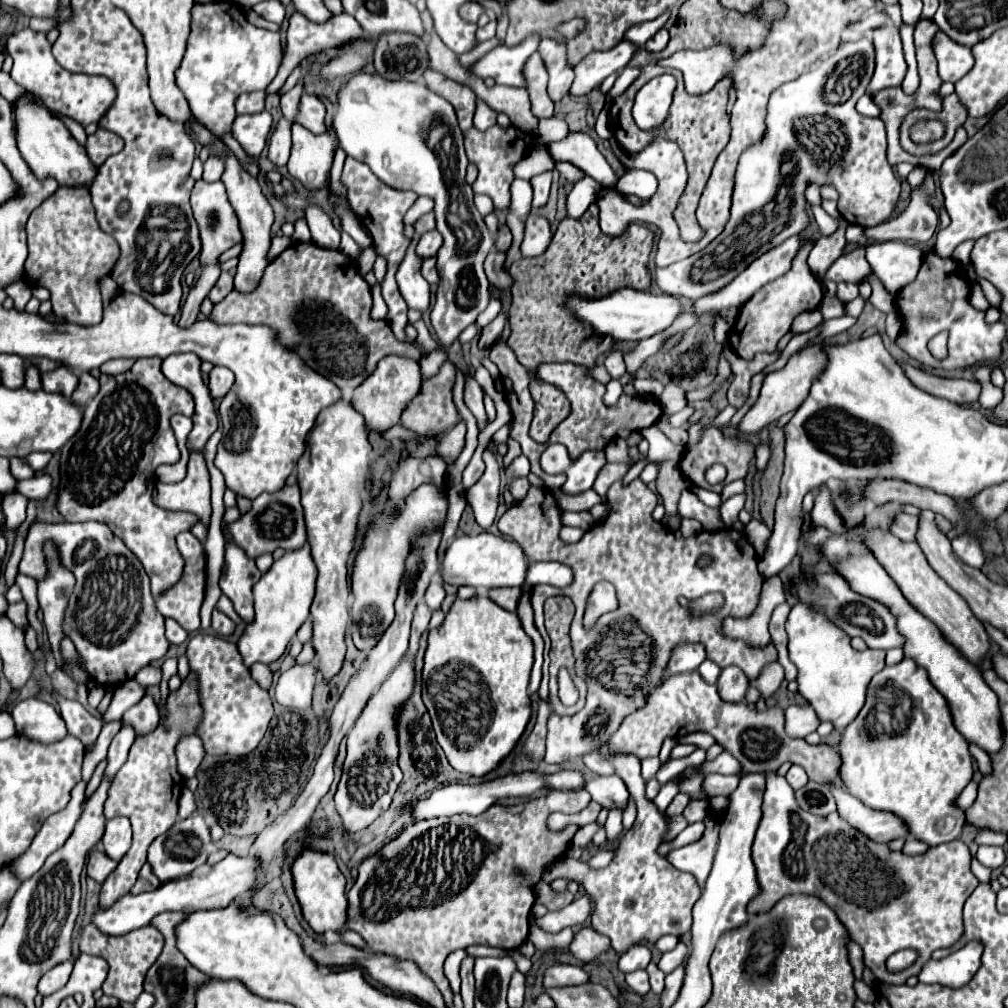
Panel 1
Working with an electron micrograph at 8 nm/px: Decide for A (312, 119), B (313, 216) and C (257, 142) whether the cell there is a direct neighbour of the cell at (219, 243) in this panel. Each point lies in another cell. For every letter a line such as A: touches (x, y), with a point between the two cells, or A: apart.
A: apart
B: apart
C: apart

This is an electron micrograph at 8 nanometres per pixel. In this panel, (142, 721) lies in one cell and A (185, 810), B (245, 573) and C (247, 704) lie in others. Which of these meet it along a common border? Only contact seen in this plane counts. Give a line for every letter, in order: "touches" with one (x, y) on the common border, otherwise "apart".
A: apart
B: apart
C: apart

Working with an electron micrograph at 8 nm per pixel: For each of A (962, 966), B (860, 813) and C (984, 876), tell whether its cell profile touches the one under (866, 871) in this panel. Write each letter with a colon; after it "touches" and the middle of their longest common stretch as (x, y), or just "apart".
A: touches (924, 966)
B: touches (859, 829)
C: touches (972, 871)

